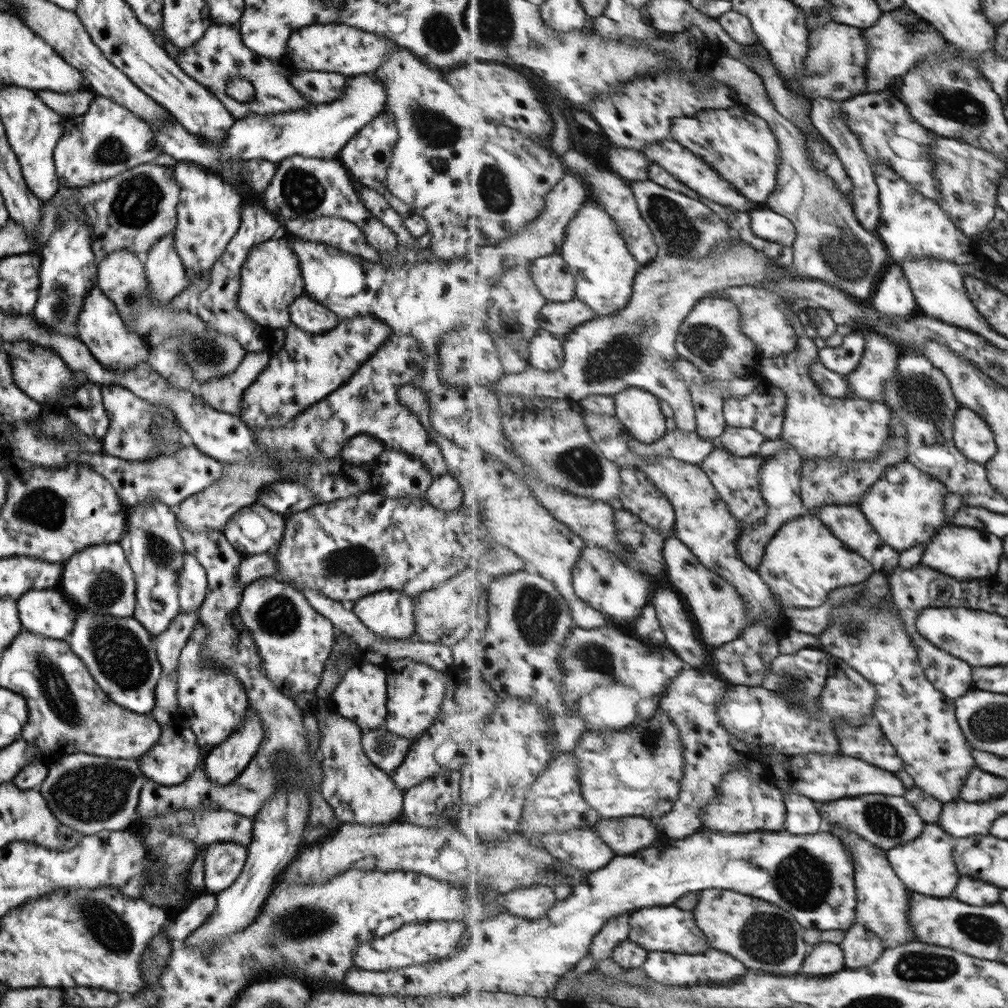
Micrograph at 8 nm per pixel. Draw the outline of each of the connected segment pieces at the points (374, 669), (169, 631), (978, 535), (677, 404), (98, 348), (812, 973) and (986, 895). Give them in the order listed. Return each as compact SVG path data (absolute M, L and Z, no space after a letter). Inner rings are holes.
M365 660L353 665L337 683L329 700L330 705L343 718L353 721L362 731L368 731L384 722L386 711L386 671L381 664Z
M199 608L183 613L179 612L167 628L153 636L157 660L162 668L162 674L171 674L178 666L178 656L185 646L188 636L198 622Z
M945 524L935 538L927 544L921 563L960 581L989 578L998 574L1001 557L1004 556L1003 539L970 526Z
M753 245L725 246L701 260L687 260L667 255L664 259L653 260L649 265L641 268L637 274L633 297L627 309L618 310L609 316L596 316L571 335L567 335L564 343L565 360L559 370L549 373L539 371L537 368L526 367L525 372L503 375L496 383L491 384L496 395L515 395L515 397L545 397L545 398L569 398L575 402L591 395L604 395L613 397L624 389L644 388L655 394L657 399L666 401L673 410L673 418L676 429L683 432L696 430L696 407L690 394L690 389L684 380L678 377L675 370L675 362L681 360L677 350L677 338L681 334L681 326L687 320L688 314L699 304L700 300L709 297L727 288L735 286L759 286L765 284L763 280L763 260L753 260Z
M97 282L91 287L87 297L83 299L75 328L77 328L75 337L89 349L89 352L99 364L102 364L109 370L126 372L126 370L134 368L136 364L144 361L145 355L148 353L144 342L126 330L125 325L115 310L115 305L97 289Z
M824 942L815 946L813 952L810 951L809 956L805 959L801 973L807 978L823 978L831 974L837 974L846 969L844 950L839 944L832 942Z
M963 875L954 898L973 906L989 906L1001 902L1001 888L979 878Z

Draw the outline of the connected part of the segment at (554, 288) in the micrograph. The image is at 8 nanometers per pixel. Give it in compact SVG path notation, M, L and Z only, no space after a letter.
M559 254L536 259L531 271L537 289L548 302L570 302L577 299L577 280L569 264Z

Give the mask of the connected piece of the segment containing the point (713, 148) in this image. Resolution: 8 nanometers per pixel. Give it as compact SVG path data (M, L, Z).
M741 103L731 109L705 109L693 117L674 118L670 129L671 140L681 142L685 148L701 156L705 162L709 163L709 166L712 166L752 202L766 202L777 188L778 170L780 169L779 141L769 123Z

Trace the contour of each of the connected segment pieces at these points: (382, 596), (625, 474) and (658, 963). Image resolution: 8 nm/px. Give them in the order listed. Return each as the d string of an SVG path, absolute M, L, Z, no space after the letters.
M378 590L351 602L348 608L373 634L402 641L416 639L409 595Z
M620 469L622 480L618 505L658 529L675 532L676 510L670 498L644 472Z
M709 948L703 954L661 954L659 951L649 951L647 960L644 964L644 970L648 977L669 986L699 986L699 984L727 984L738 978L743 978L747 974L747 966L743 962L739 962L737 958L727 954L727 952L719 952L715 948Z

